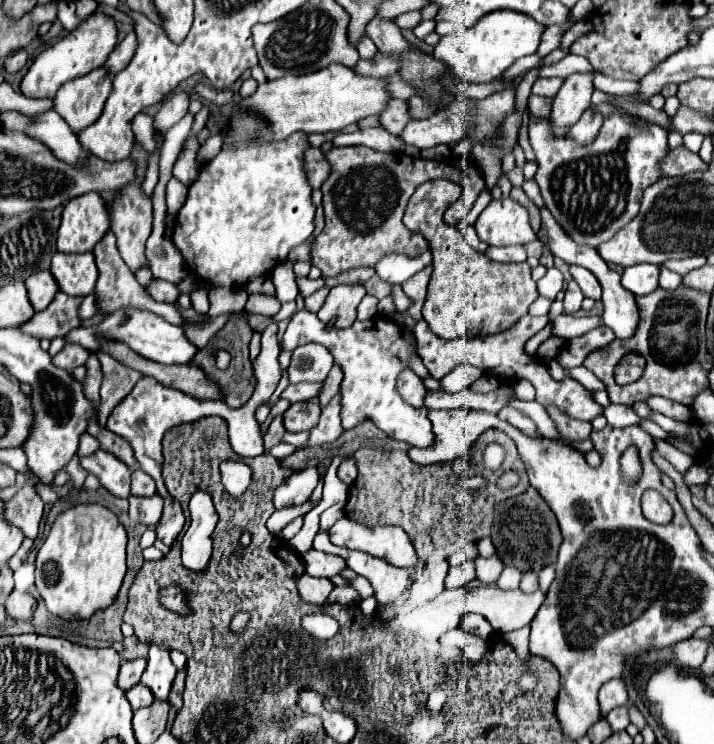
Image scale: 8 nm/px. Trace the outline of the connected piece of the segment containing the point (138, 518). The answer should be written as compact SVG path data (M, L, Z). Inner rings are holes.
M157 495L153 497L129 497L129 517L135 523L143 525L157 525L161 519L161 509L163 509L163 499Z

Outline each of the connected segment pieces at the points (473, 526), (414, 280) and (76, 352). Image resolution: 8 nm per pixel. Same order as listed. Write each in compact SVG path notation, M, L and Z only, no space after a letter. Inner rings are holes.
M491 429L491 439L501 439L501 445L503 445L501 447L499 443L489 443L483 451L481 463L485 469L491 469L491 473L485 471L481 465L475 465L475 473L471 471L471 465L469 469L465 469L465 465L463 467L459 465L457 469L453 461L434 465L417 465L409 459L407 451L383 451L383 449L361 447L353 453L359 467L359 475L357 475L357 481L355 480L349 488L345 507L354 509L354 520L367 527L385 525L385 523L401 527L411 537L417 549L417 555L425 565L431 565L433 561L439 561L439 559L447 559L455 551L463 549L463 545L475 543L489 535L495 503L511 495L517 495L529 487L527 471L523 461L517 455L515 443L499 429ZM503 449L505 449L505 461L503 461ZM509 469L515 469L517 473L521 473L521 479L513 489L503 491L495 485L495 481L499 479L499 475L503 475ZM471 475L481 475L481 477L487 475L485 479L491 479L491 483L481 489L461 489L464 478ZM371 515L379 515L379 519L371 519Z
M427 265L425 269L421 269L419 273L415 273L411 279L407 279L401 285L403 291L405 291L405 295L409 295L413 299L413 305L407 309L407 313L413 319L419 319L421 317L421 307L423 307L423 301L425 301L425 295L427 295L429 277L431 277L431 265Z
M67 343L67 345L53 357L53 363L55 363L57 367L63 367L63 369L67 369L67 371L73 371L75 367L83 365L83 363L89 359L89 355L91 355L91 351L85 349L83 345L79 347L77 343L75 343L75 345L69 345L69 343Z

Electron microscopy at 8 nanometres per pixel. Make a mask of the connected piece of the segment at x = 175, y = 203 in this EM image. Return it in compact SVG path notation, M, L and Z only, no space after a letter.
M171 177L171 181L167 183L167 213L175 215L183 207L185 197L187 197L187 187L179 179Z

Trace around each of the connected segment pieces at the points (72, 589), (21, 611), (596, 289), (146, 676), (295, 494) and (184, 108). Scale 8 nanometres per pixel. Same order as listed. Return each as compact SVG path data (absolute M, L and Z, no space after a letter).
M79 503L59 513L55 523L51 525L49 537L45 539L45 543L37 553L35 585L41 597L45 599L47 609L63 619L87 619L97 609L105 609L107 605L111 605L125 577L125 569L127 569L125 549L127 549L125 527L119 523L117 515L107 507L99 503Z
M13 591L7 599L5 599L5 609L7 615L11 615L13 619L21 621L33 615L37 607L37 599L31 593L23 593L23 591Z
M571 265L569 271L571 271L573 279L579 283L579 287L581 287L581 291L583 291L585 297L601 301L601 293L603 293L601 291L601 283L599 283L599 279L589 269L583 269L579 265Z
M155 645L149 647L147 669L141 677L141 683L153 691L155 699L167 699L175 675L177 675L177 669L169 659L169 651L159 649Z
M307 467L301 471L293 471L273 493L275 507L289 507L289 505L303 505L313 489L319 483L319 475L315 467Z
M179 91L179 93L175 93L173 97L169 97L169 99L165 101L165 105L161 107L161 111L155 115L155 123L153 123L155 129L167 133L167 129L169 129L171 125L175 125L181 117L187 115L189 103L191 103L189 91Z

